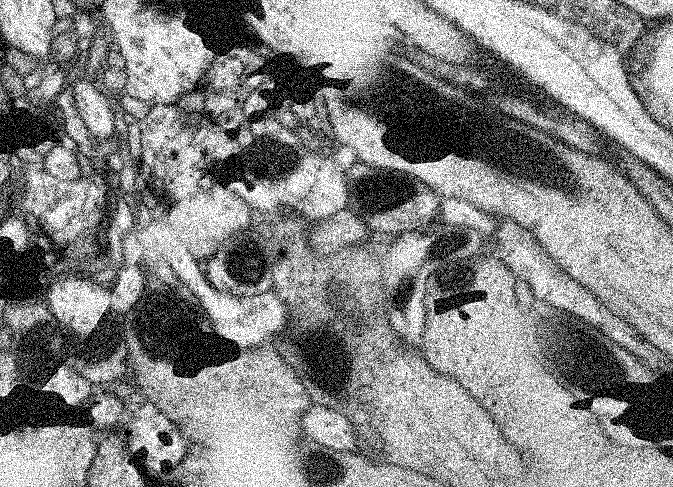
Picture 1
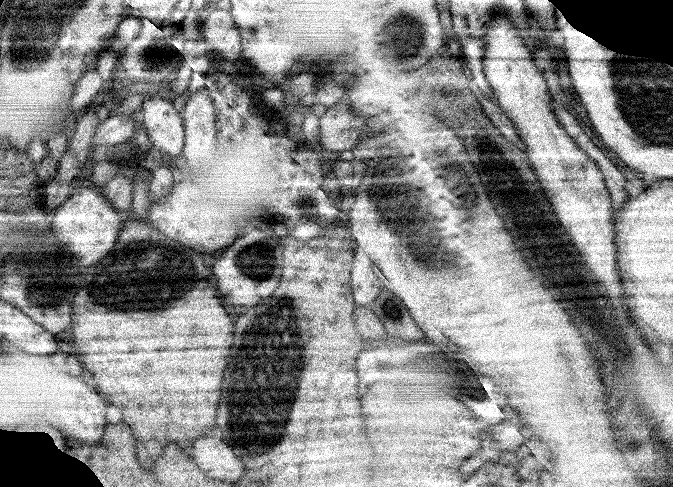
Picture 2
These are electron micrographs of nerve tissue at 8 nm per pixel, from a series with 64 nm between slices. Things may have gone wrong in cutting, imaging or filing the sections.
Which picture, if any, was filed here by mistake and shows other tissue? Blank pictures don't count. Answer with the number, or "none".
none

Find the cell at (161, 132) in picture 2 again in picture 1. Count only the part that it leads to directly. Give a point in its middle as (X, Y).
(63, 164)

